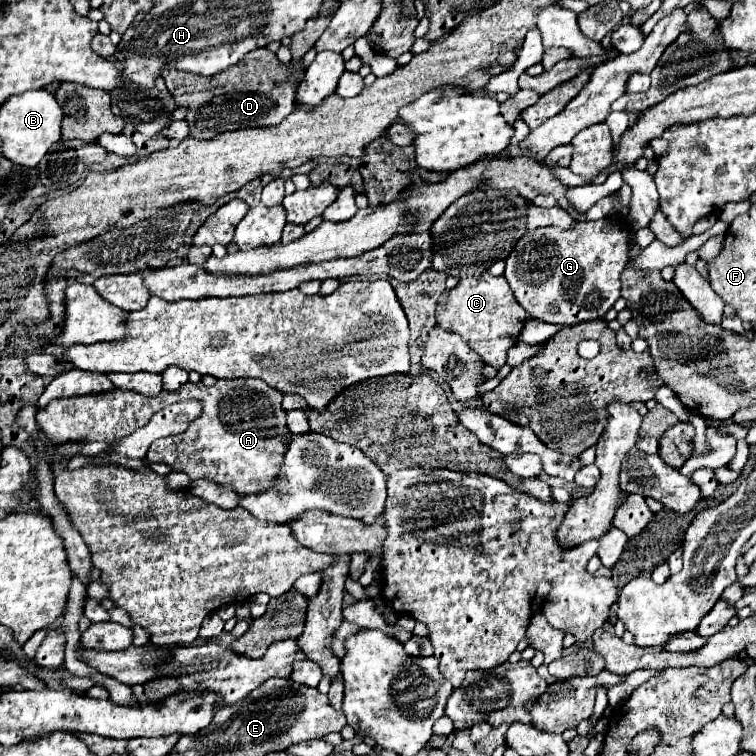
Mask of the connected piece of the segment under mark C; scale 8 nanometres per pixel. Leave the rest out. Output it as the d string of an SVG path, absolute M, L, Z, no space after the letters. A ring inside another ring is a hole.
M483 273L483 277L467 277L457 283L457 287L449 293L449 301L443 307L437 307L435 315L437 323L443 329L453 329L459 333L483 361L495 369L505 365L507 349L515 345L517 335L521 333L527 313L517 303L509 283L505 277L493 277L491 273Z

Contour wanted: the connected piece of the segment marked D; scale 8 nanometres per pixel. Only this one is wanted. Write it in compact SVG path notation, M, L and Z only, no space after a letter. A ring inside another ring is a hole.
M265 47L251 51L231 69L211 77L199 77L195 73L177 69L163 71L163 79L177 107L187 109L185 121L189 123L191 137L201 141L209 141L215 137L215 133L279 125L295 107L295 89L299 85L299 77L299 73L295 73L289 65L283 65L277 55Z

